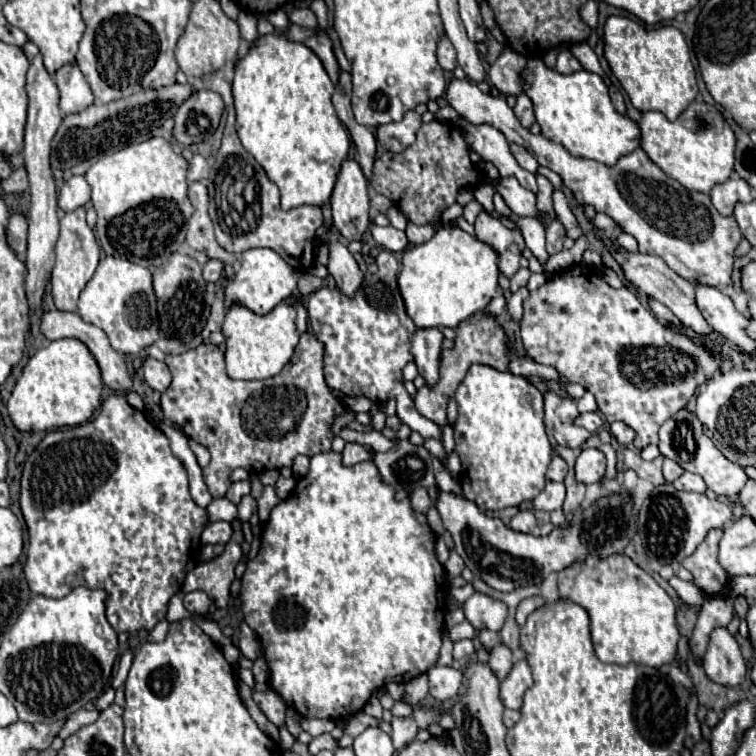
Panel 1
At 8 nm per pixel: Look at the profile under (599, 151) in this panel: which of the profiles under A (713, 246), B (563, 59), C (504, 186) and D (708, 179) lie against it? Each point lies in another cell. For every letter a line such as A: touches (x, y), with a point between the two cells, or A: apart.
A: touches (586, 157)
B: touches (567, 73)
C: apart
D: touches (640, 134)

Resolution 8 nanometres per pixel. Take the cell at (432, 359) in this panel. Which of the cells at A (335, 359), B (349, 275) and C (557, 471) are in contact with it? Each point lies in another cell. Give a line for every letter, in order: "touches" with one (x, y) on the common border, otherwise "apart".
A: touches (410, 344)
B: apart
C: apart

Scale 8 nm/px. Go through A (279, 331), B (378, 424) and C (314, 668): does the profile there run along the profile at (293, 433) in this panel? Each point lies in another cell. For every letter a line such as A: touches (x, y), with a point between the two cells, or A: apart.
A: touches (263, 378)
B: apart
C: touches (320, 452)

